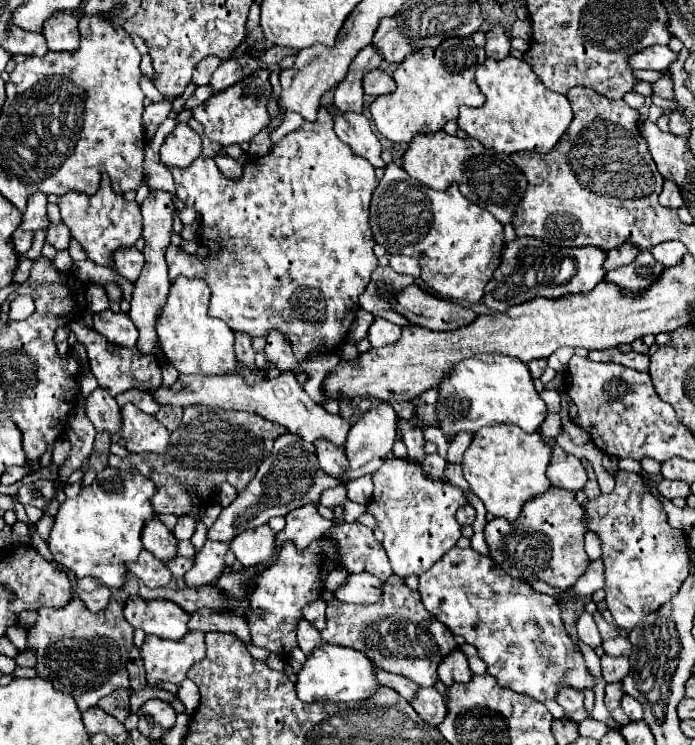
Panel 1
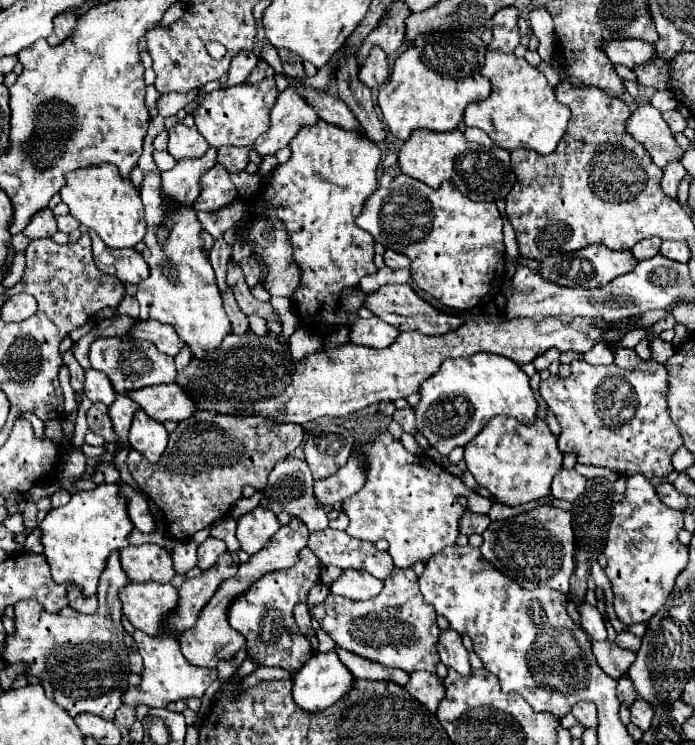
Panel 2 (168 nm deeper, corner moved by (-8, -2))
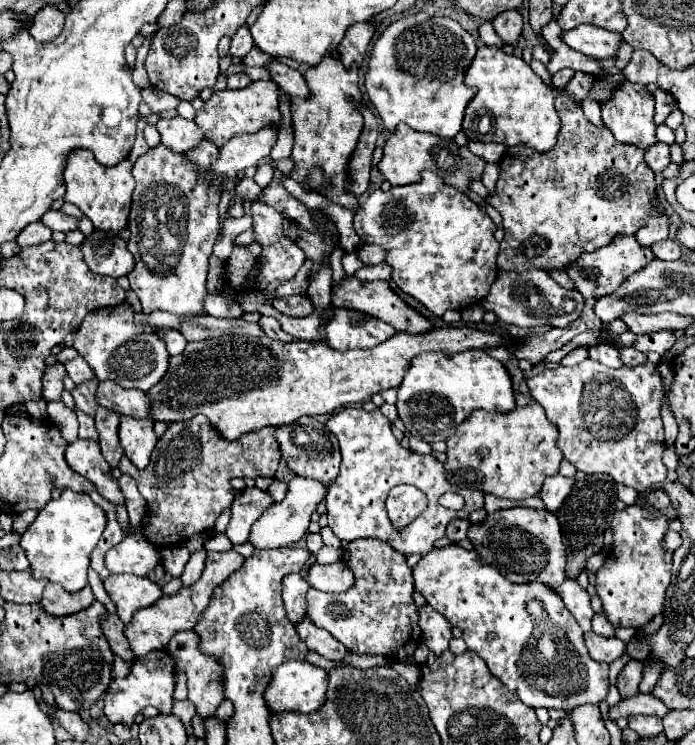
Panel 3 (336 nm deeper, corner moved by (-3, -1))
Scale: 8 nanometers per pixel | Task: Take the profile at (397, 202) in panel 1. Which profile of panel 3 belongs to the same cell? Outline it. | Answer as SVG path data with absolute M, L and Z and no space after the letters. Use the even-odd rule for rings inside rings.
M430 170L422 172L422 180L406 186L392 186L388 192L380 188L368 196L354 212L354 230L366 244L376 244L386 252L386 262L392 266L392 280L404 292L424 304L434 316L446 310L464 310L480 304L498 274L496 254L498 242L494 238L496 224L478 206L460 194L456 188L444 184L440 176Z

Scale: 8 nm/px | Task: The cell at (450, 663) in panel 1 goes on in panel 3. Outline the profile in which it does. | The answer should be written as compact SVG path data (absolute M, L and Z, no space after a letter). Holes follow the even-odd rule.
M422 606L418 608L418 624L422 630L422 640L424 644L434 652L434 654L442 654L448 648L448 642L452 640L452 626L450 622L438 614L432 606Z

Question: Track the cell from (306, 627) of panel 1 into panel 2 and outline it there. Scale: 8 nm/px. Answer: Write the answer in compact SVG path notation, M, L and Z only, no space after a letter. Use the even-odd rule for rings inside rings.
M299 603L299 605L295 607L295 621L297 621L299 631L301 631L307 639L311 639L311 637L315 635L313 627L311 627L311 617L309 617L309 611L307 611L307 605L305 605L305 603Z

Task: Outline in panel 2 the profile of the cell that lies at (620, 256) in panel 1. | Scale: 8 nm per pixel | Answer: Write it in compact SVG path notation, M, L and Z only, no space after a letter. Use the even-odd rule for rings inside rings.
M643 239L641 243L637 243L633 249L631 249L631 255L635 261L643 261L643 259L649 259L653 255L659 253L659 245L663 241L661 239Z

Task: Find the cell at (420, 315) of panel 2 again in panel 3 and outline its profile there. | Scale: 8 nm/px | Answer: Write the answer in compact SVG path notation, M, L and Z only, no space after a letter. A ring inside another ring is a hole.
M346 276L342 278L336 286L332 286L332 306L338 308L352 308L352 310L360 310L366 314L372 314L376 318L380 318L382 322L394 326L398 332L424 332L430 330L432 324L420 316L416 310L412 310L410 306L406 306L398 294L388 286L388 282L380 282L380 280L372 280L372 282L362 282L356 276Z

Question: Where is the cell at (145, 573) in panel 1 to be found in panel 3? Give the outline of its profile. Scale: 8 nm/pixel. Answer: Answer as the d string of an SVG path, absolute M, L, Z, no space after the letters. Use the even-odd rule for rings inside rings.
M138 532L126 536L120 546L114 546L104 554L104 564L112 574L148 576L160 562L162 556L158 548L148 544L148 540Z

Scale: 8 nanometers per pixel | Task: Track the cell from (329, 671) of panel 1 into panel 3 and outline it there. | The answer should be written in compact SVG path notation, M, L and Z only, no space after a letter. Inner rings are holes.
M300 660L300 662L284 662L284 666L278 666L272 670L270 682L264 692L264 700L272 714L284 714L284 712L314 712L318 706L322 706L326 694L326 670Z

